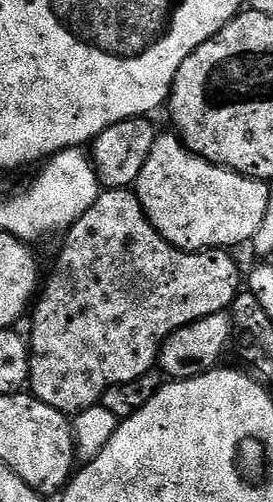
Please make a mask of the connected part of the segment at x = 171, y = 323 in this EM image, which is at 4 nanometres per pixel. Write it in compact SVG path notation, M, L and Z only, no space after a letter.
M105 189L102 190L101 196L95 201L95 205L91 205L91 209L87 209L87 213L83 213L83 217L79 217L79 221L75 221L69 230L64 232L63 239L65 239L65 244L61 247L61 252L57 255L57 264L53 267L53 272L49 275L49 280L44 280L43 286L39 291L39 298L36 300L35 306L31 311L31 319L33 315L33 339L31 335L31 354L29 356L29 382L28 386L31 388L31 394L36 397L39 401L43 401L47 405L51 405L55 409L65 412L66 415L70 417L76 417L81 414L81 412L91 409L92 407L98 406L100 404L103 393L107 393L107 389L111 389L115 385L123 385L124 383L136 383L139 377L150 374L158 366L158 355L161 352L161 347L164 342L167 341L173 333L179 329L183 329L185 326L191 325L193 322L197 322L200 319L205 319L211 314L219 314L221 312L228 312L229 308L233 305L233 299L243 287L243 271L237 268L237 263L232 259L230 252L225 249L214 249L212 251L178 251L176 247L171 246L170 243L165 242L152 227L149 226L143 212L141 209L141 204L137 202L137 196L132 190L129 189L115 189L114 191Z

